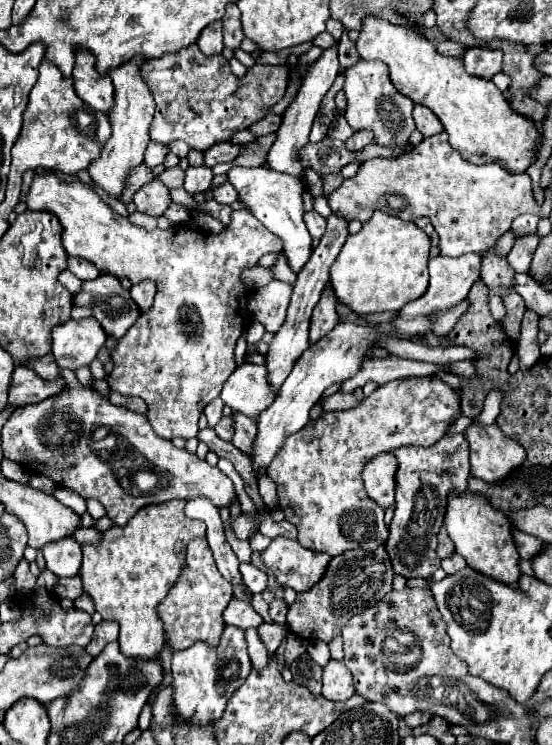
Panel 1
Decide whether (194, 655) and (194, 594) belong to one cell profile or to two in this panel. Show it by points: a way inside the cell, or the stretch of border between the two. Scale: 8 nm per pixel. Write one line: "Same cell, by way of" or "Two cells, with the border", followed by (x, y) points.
Two cells, with the border (173, 653), (185, 650), (185, 648), (189, 648), (189, 646), (198, 641), (209, 642), (211, 646), (216, 646), (220, 642), (221, 634), (226, 625)

